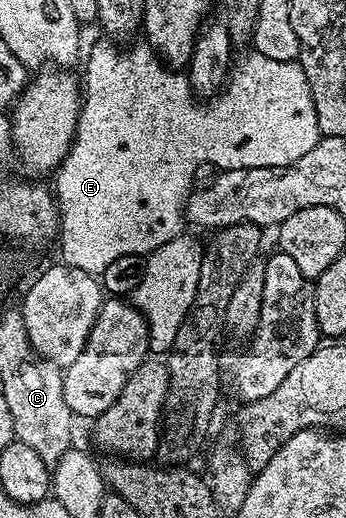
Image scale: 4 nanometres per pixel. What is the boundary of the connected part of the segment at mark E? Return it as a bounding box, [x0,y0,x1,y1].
[52,41,320,269]

